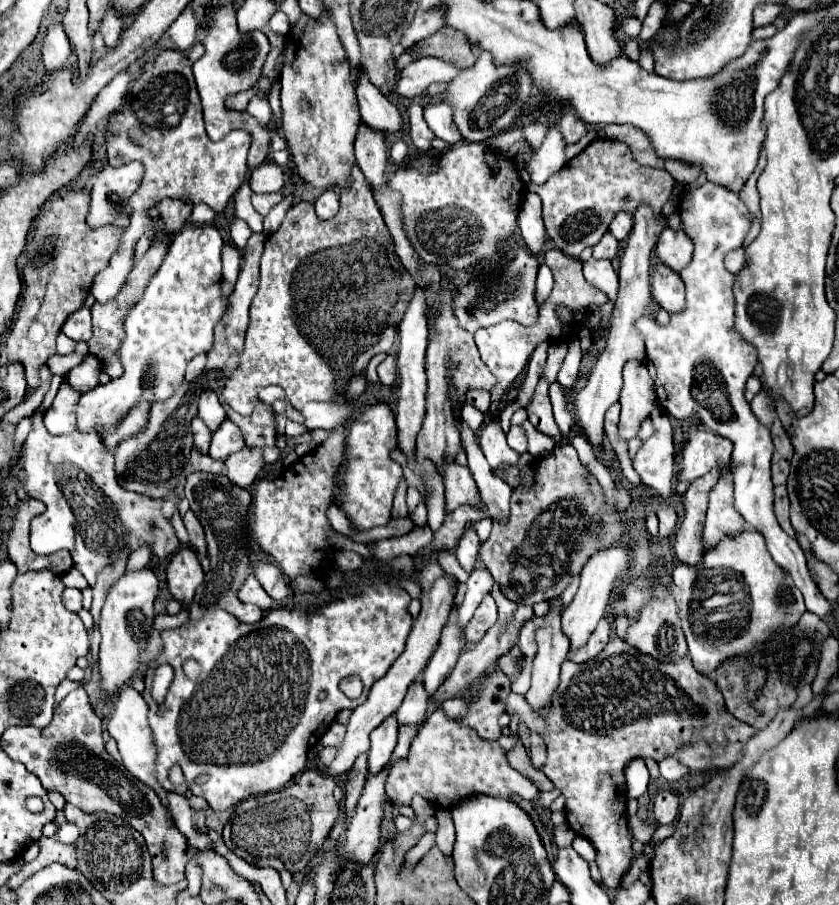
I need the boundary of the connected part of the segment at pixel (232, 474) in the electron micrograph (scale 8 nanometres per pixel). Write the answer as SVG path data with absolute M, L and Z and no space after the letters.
M244 446L240 452L234 452L226 458L228 478L240 488L252 486L264 468L266 468L266 462L264 462L262 450L254 450L248 446Z

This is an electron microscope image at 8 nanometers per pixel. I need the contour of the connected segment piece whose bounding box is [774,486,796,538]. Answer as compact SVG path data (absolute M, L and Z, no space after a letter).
M776 486L776 488L774 488L774 512L776 512L776 518L778 518L780 526L782 526L782 530L784 530L788 536L796 538L796 536L794 536L794 528L792 528L792 524L790 524L790 520L788 520L788 508L790 508L790 502L788 502L786 488L784 488L784 486Z

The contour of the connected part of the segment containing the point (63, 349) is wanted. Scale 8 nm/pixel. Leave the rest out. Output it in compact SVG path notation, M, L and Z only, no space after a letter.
M60 332L56 339L56 352L58 352L58 354L70 354L70 352L74 352L76 344L75 341Z

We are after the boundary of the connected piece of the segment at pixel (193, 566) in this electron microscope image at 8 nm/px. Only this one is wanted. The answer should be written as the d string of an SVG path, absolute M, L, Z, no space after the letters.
M180 548L168 568L166 568L166 584L170 594L182 604L182 606L190 606L196 588L202 584L204 580L204 572L202 566L194 554L194 550L190 548Z

